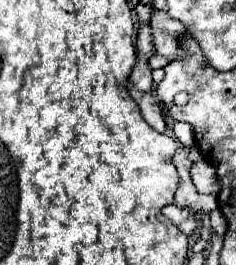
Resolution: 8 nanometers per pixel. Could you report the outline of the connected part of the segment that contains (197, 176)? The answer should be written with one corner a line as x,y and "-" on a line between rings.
199,160
191,166
191,180
195,184
195,188
201,194
217,194
219,192
219,178
215,168
207,162
207,160

